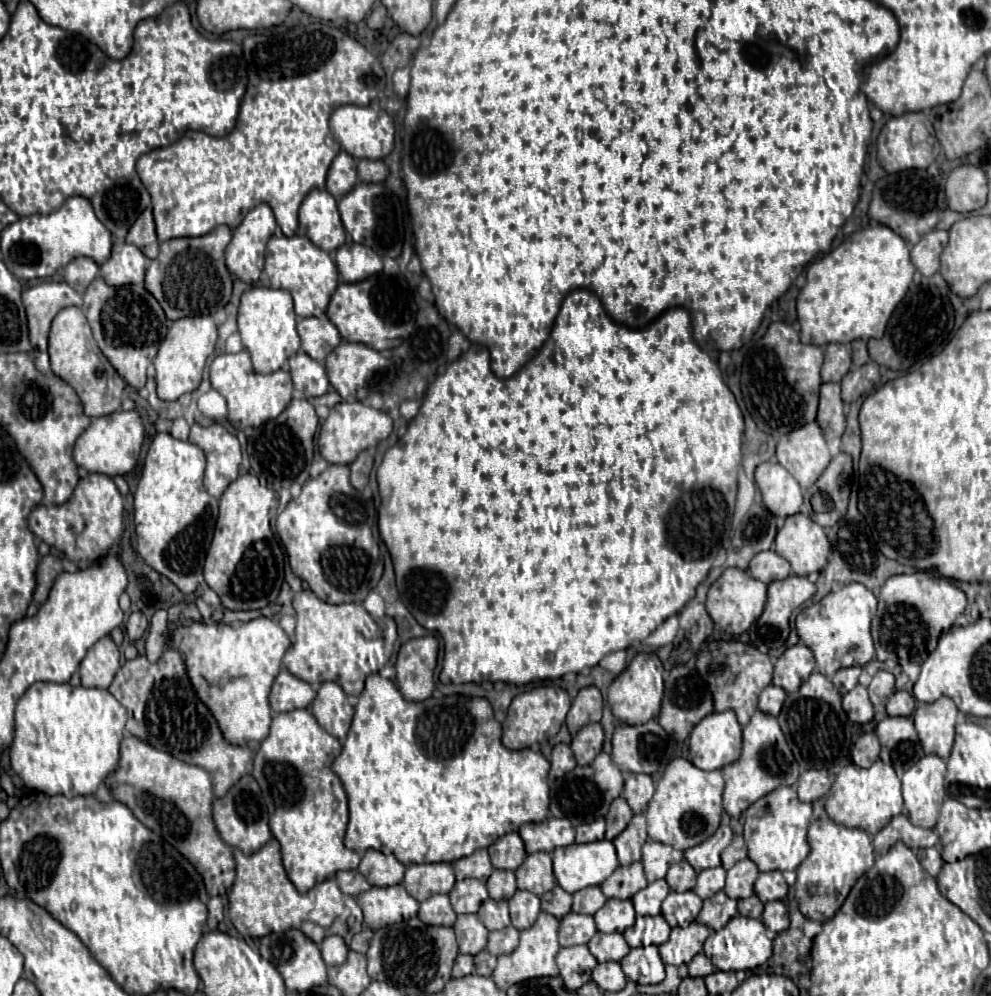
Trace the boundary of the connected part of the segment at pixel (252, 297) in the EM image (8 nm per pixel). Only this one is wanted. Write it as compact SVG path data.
M264 286L246 290L238 308L238 332L244 348L252 356L256 372L268 374L284 368L288 358L300 350L300 336L296 332L296 312L290 292Z

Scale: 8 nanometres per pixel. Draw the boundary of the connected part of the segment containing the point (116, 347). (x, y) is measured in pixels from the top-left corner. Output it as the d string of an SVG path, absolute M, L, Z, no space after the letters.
M100 276L88 286L84 294L84 306L82 306L88 324L92 326L94 340L102 354L110 360L110 364L116 368L116 372L136 390L144 388L146 384L146 368L150 366L162 334L166 316L156 298L142 286L122 286L112 288L108 286Z

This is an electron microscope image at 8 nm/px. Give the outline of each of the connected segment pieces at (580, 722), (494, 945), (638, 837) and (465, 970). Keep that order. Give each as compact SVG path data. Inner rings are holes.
M588 686L582 688L578 692L578 696L572 702L572 708L568 712L566 724L572 736L576 736L576 732L588 724L588 722L600 722L602 718L602 694L596 686Z
M508 926L508 928L502 928L502 930L490 932L486 950L488 950L490 954L494 954L494 956L508 954L508 952L512 952L512 950L516 948L518 936L520 936L520 932L518 932L514 926Z
M636 814L626 830L614 838L614 846L618 852L618 860L622 866L628 866L642 858L642 846L648 840L646 818L644 814Z
M458 954L456 962L454 962L452 976L454 978L462 978L462 976L472 974L472 972L474 972L474 958L472 956L466 956L466 954Z

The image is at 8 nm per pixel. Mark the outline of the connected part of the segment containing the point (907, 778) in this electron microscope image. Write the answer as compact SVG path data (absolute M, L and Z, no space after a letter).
M928 754L902 776L902 796L910 822L920 828L934 828L944 802L946 762Z

